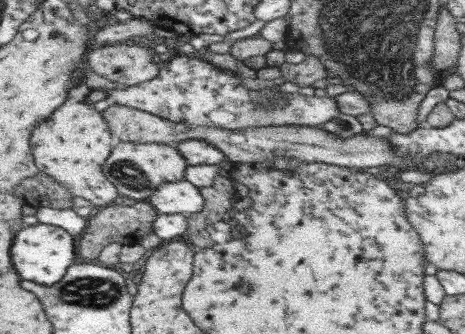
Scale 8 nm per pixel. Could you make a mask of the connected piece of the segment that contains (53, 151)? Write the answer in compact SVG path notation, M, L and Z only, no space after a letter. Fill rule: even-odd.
M83 83L69 89L67 100L52 114L53 118L33 134L33 156L40 172L69 187L74 198L81 197L106 207L119 200L120 191L104 173L104 164L112 156L117 141L104 113L87 102L91 91Z

